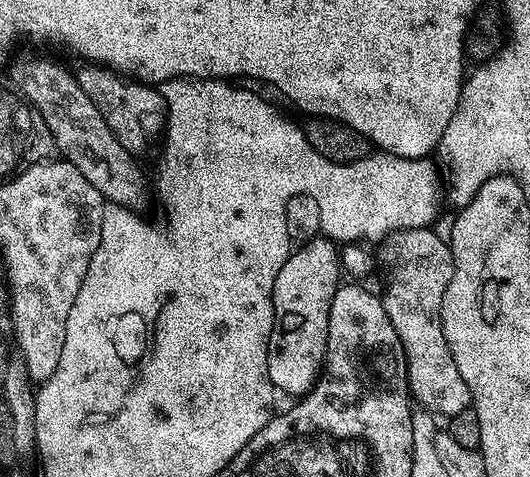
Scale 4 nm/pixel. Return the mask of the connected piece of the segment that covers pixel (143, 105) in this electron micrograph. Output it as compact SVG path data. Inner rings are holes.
M88 63L80 68L84 69L75 70L76 82L82 91L86 91L86 95L90 95L90 103L98 107L102 119L106 119L106 127L114 131L118 143L122 143L122 147L133 155L146 152L148 144L166 129L166 106L159 88L129 79L102 65Z

